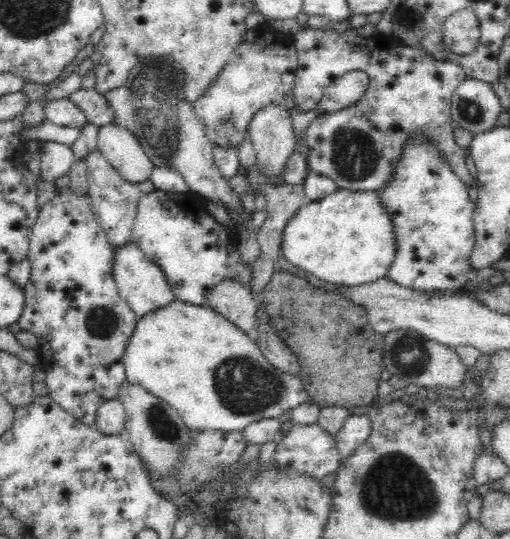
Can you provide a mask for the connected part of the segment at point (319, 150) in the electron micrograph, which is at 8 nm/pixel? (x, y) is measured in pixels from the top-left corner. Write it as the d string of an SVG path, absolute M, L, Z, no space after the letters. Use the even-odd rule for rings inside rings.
M306 28L293 35L293 42L298 61L293 94L296 108L300 111L315 109L324 93L324 87L348 71L364 71L370 78L364 95L356 103L332 113L318 113L314 123L306 130L306 145L309 149L307 167L310 172L329 177L339 189L369 192L382 189L390 179L394 179L394 165L400 161L406 139L422 130L428 136L427 139L436 143L435 147L443 153L454 173L469 187L474 178L473 167L468 152L454 142L455 125L451 114L452 94L460 82L467 78L462 66L456 62L434 59L423 48L405 44L396 33L360 37L356 31L340 34L330 29Z

